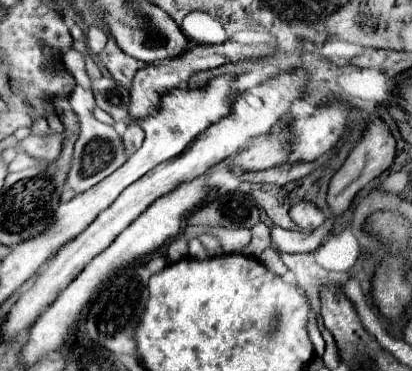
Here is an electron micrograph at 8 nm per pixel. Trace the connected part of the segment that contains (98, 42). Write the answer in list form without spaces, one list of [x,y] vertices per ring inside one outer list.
[[[90,27],[88,29],[88,33],[86,33],[86,47],[88,47],[90,55],[98,55],[104,49],[106,41],[108,41],[108,37],[106,37],[106,33],[102,29],[98,29],[98,27]]]

